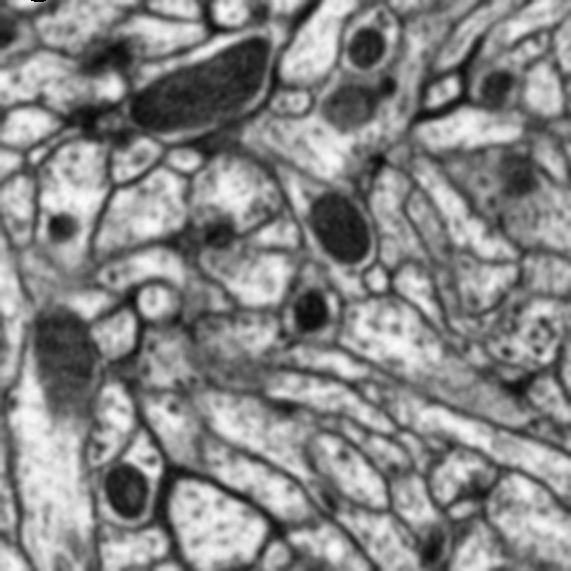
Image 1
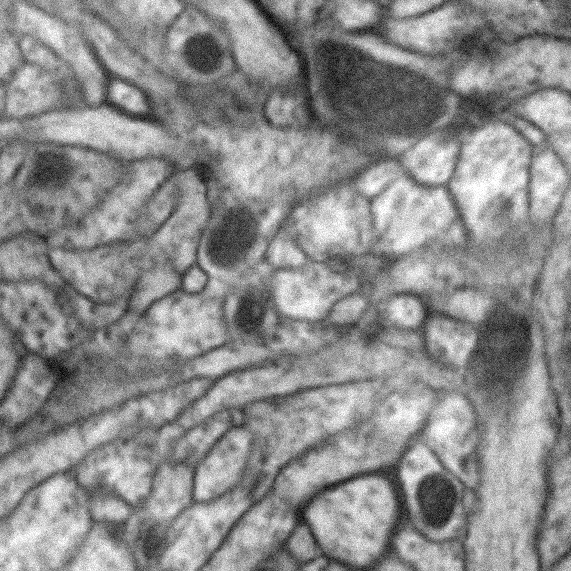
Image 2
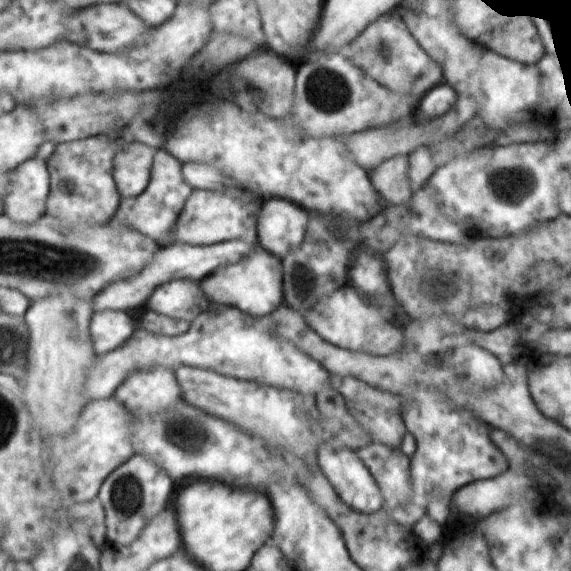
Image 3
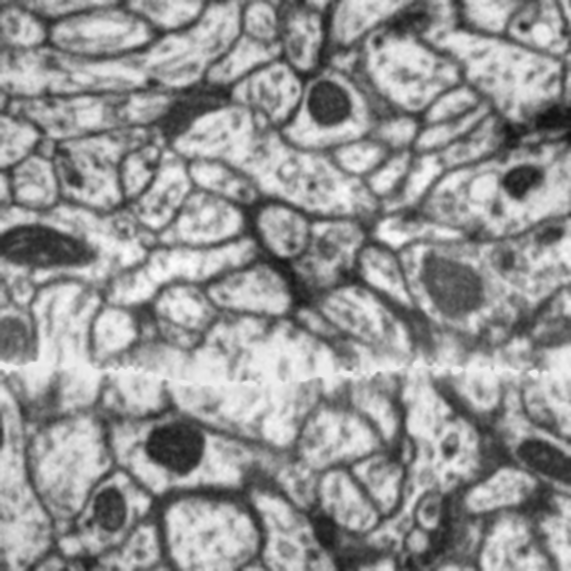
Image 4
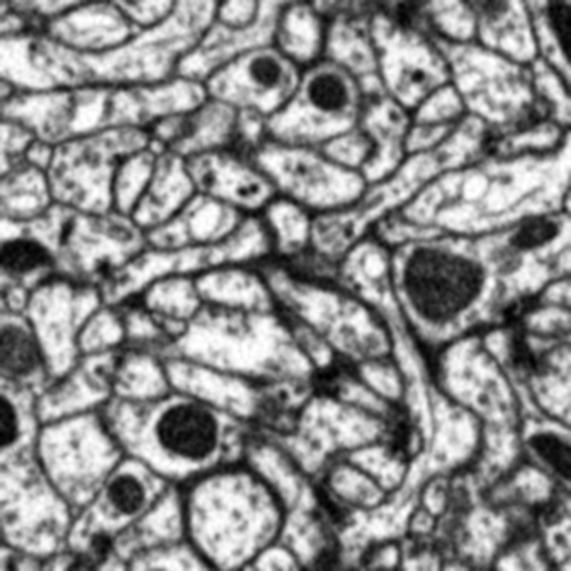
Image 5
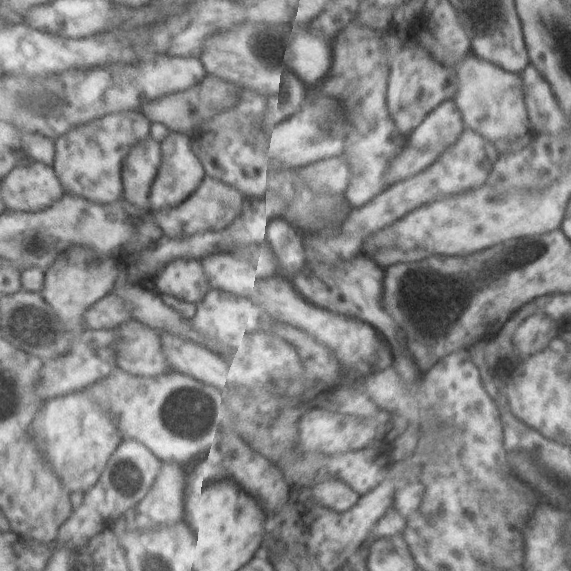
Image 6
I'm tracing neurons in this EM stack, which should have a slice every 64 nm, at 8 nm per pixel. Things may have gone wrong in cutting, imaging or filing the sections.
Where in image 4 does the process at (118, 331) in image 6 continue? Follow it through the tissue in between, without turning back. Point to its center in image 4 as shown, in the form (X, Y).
(132, 393)

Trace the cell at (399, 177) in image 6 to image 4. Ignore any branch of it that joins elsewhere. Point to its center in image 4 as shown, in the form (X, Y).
(432, 138)

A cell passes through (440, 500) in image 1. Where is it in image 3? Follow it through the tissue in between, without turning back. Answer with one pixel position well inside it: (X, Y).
(428, 418)

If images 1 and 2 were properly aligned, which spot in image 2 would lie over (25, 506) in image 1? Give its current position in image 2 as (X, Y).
(534, 533)

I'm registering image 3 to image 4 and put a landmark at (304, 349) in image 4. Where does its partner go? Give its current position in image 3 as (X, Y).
(281, 350)

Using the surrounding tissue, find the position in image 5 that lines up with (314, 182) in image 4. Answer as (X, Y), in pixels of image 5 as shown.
(316, 175)

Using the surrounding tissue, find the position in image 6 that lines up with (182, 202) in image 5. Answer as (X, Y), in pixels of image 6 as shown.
(193, 185)

